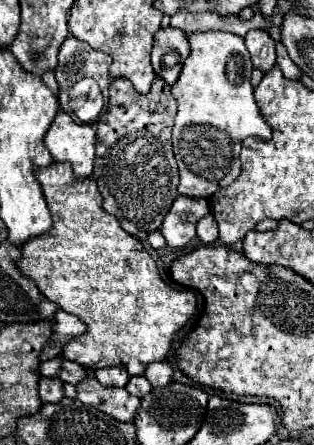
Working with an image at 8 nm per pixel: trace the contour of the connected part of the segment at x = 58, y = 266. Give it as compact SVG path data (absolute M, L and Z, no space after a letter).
M54 161L50 167L38 169L36 179L42 187L54 223L48 233L32 237L20 247L22 257L18 259L18 265L20 273L32 279L46 299L54 301L62 311L76 315L88 327L84 335L74 337L62 347L62 355L82 367L92 367L94 371L124 365L130 375L142 375L148 363L166 359L174 333L196 313L196 295L188 289L170 287L162 281L156 263L142 243L126 233L114 215L108 215L102 209L102 195L98 193L92 177L76 179L70 163Z

